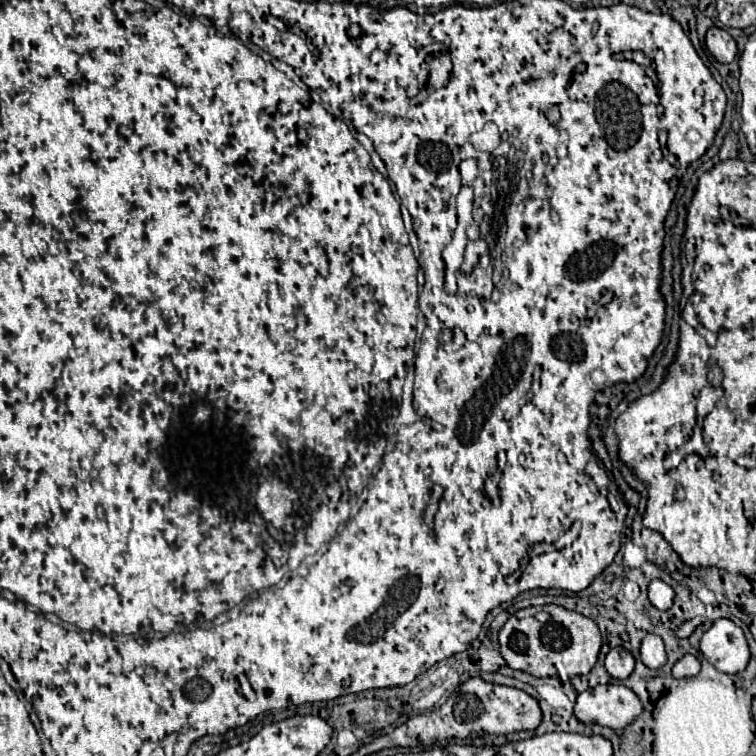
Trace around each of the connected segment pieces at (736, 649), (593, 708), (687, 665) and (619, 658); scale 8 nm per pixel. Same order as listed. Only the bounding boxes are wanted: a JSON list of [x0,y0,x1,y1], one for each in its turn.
[[701,619,749,673],[575,685,643,731],[673,655,701,679],[605,647,635,679]]

